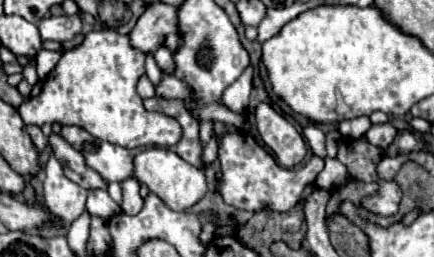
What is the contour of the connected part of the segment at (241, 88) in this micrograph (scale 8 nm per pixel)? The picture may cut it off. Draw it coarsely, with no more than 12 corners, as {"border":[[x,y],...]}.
{"border":[[248,66],[230,88],[226,106],[232,112],[248,108],[254,70]]}

